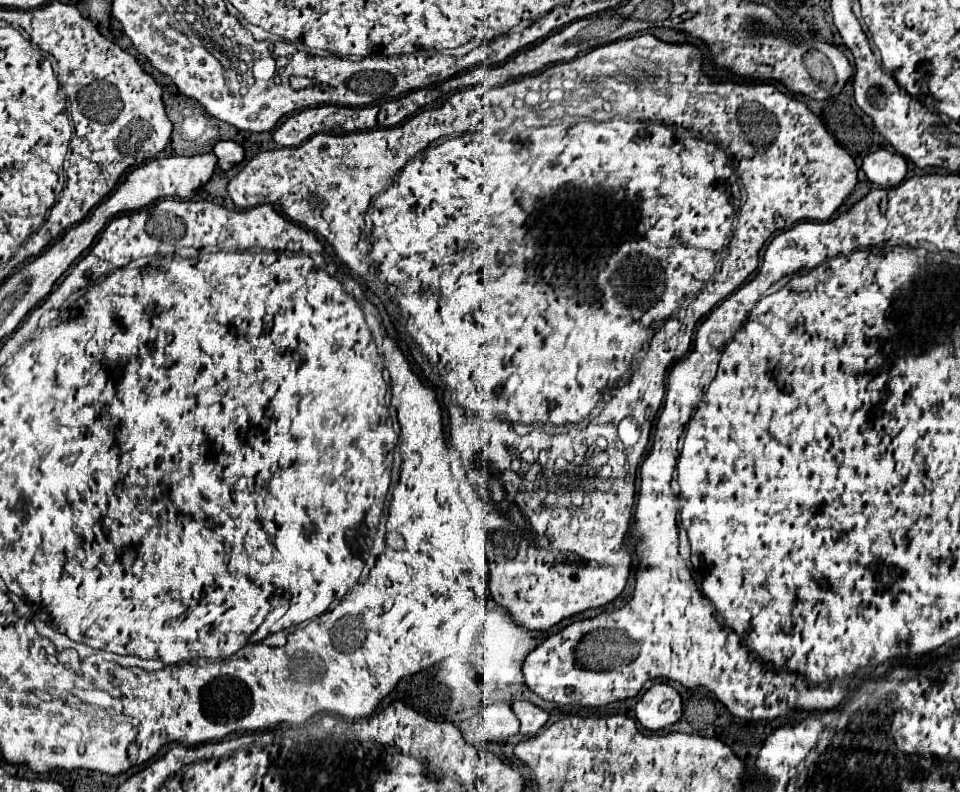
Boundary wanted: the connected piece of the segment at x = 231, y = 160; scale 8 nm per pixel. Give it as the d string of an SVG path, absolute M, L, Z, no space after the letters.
M232 140L228 142L218 142L214 146L214 154L218 156L218 166L222 170L230 170L232 166L240 164L244 160L244 148Z

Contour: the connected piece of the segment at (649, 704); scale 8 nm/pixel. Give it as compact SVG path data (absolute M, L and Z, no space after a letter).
M656 682L636 704L636 716L646 730L662 730L682 716L682 698L666 682Z

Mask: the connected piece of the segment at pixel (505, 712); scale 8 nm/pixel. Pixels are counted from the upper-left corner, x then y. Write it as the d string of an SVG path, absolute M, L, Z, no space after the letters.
M490 702L486 704L482 718L472 726L472 740L486 742L486 740L506 740L518 734L520 722L514 716L508 702Z

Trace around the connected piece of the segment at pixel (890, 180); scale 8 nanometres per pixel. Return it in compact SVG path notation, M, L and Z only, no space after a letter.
M888 150L870 152L862 160L862 170L868 180L892 188L898 186L906 176L906 160L900 154L890 154Z

